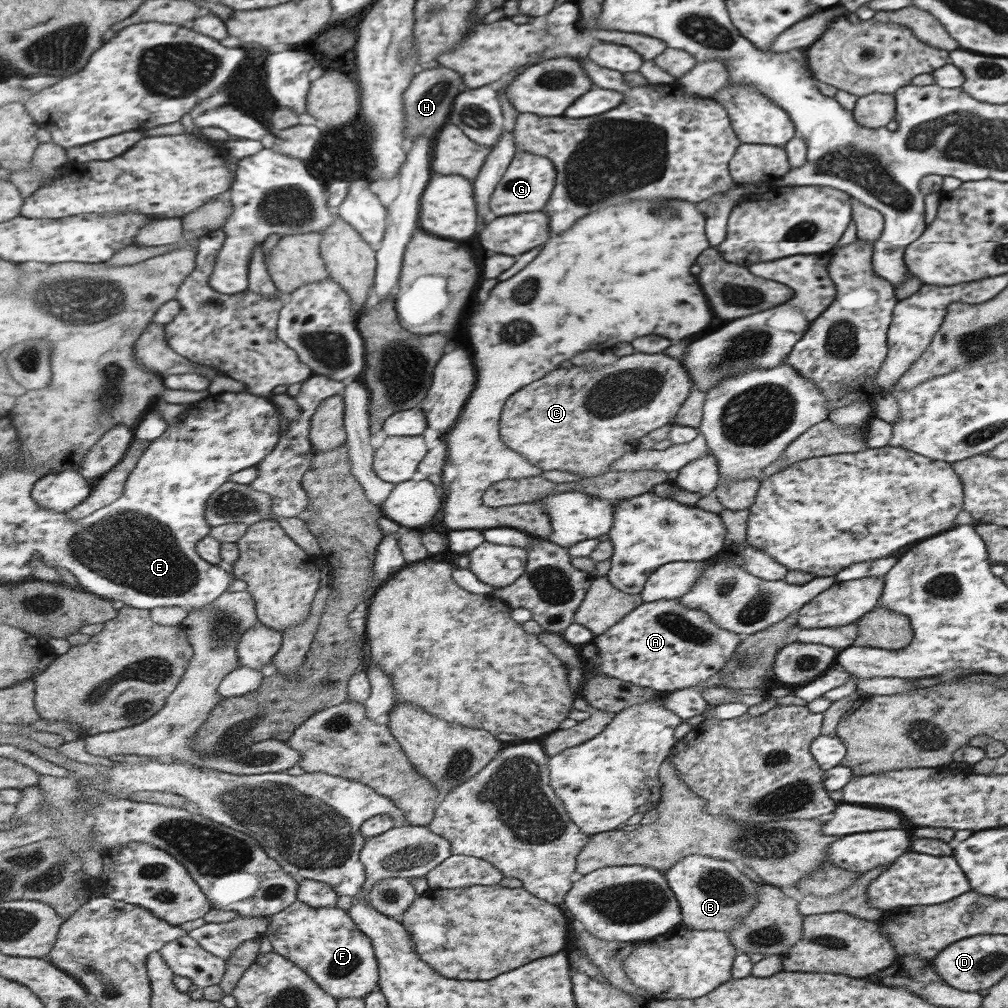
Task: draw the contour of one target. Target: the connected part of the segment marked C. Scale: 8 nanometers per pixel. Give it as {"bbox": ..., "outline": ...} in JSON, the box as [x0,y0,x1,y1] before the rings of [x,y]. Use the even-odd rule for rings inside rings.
{"bbox":[501,353,691,480],"outline":[[[632,353],[619,357],[619,361],[607,367],[559,368],[545,378],[519,390],[505,403],[501,418],[501,434],[504,441],[519,454],[539,466],[544,472],[563,470],[571,472],[576,480],[597,478],[611,470],[611,464],[623,454],[633,452],[642,444],[648,432],[666,424],[675,423],[675,412],[679,412],[691,388],[690,376],[677,360],[668,355]],[[657,390],[665,394],[667,404],[649,402]]]}

